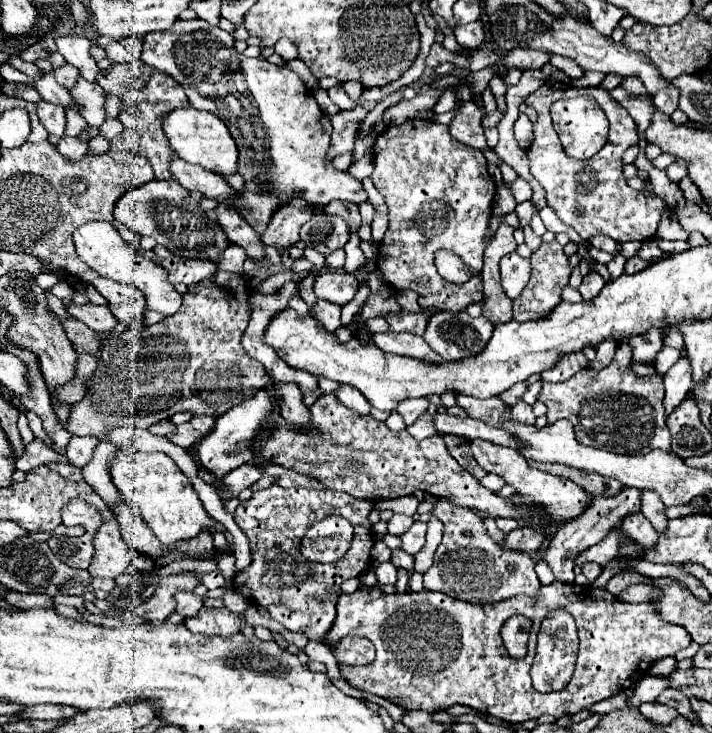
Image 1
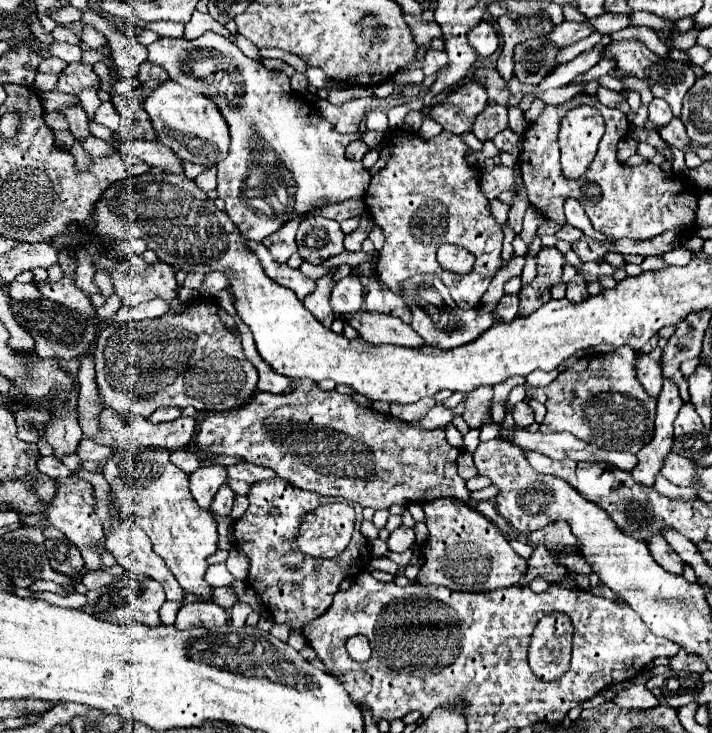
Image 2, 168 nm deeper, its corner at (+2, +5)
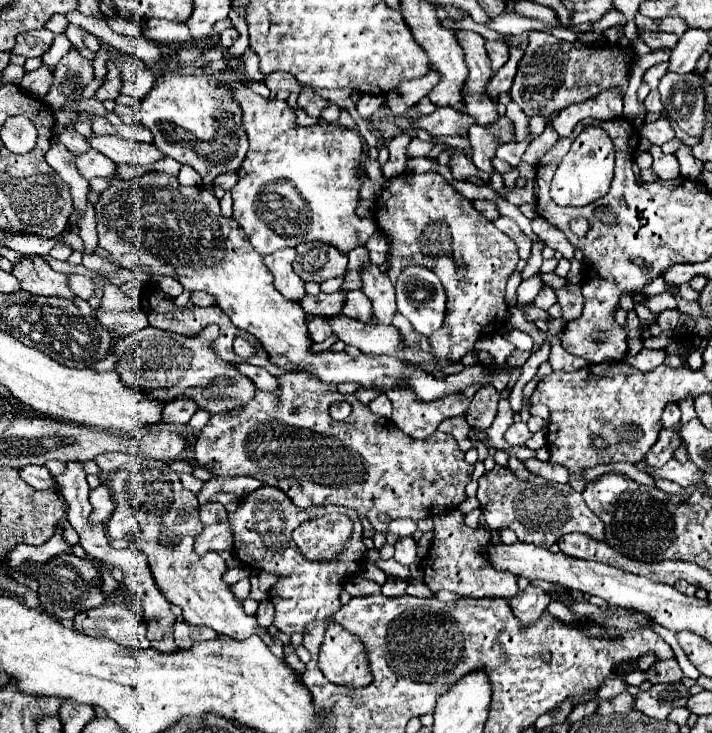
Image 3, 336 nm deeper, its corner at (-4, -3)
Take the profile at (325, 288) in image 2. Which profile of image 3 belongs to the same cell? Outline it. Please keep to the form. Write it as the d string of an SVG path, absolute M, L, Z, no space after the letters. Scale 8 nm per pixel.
M318 316L318 318L312 318L308 322L308 334L310 334L310 340L314 342L324 342L328 336L330 336L330 324L328 320L324 320L324 316Z

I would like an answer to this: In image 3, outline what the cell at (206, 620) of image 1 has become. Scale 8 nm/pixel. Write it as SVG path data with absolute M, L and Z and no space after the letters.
M184 622L174 624L174 642L176 642L178 650L188 650L196 642L214 640L214 638L218 638L218 634L212 628L196 628L196 626L190 626Z

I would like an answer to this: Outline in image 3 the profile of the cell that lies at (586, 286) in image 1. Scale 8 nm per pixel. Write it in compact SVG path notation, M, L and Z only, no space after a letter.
M578 284L556 290L556 298L560 302L560 308L564 312L564 320L566 322L576 320L580 316L582 308L584 308L584 298L582 298L582 292L580 292Z

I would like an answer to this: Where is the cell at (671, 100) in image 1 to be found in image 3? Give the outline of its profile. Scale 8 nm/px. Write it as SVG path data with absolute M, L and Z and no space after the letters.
M662 116L660 120L656 120L652 124L644 124L640 128L640 134L644 138L648 138L656 146L662 146L662 144L666 144L668 140L674 138L674 130L672 130L672 126L670 126L670 122L668 122L666 116Z

